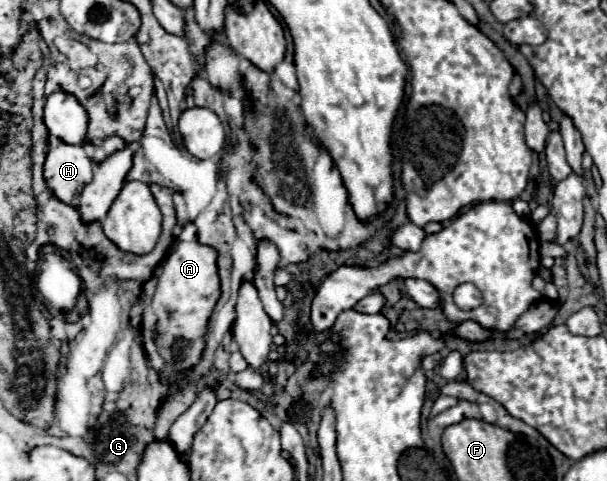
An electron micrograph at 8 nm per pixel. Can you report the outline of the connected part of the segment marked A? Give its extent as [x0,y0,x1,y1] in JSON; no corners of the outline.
[153,241,219,387]

